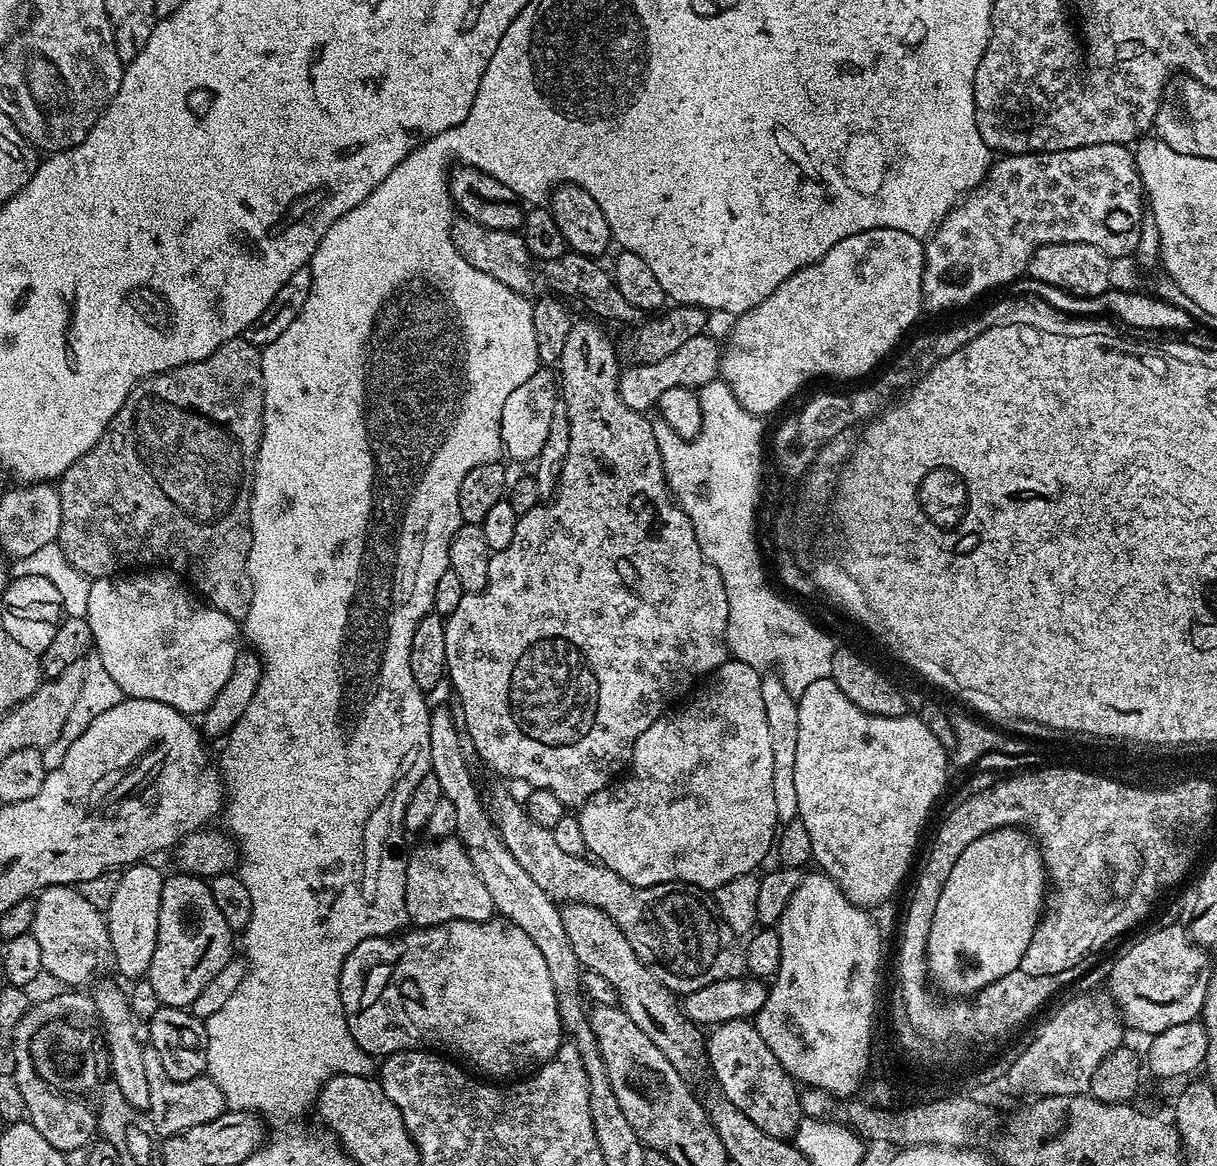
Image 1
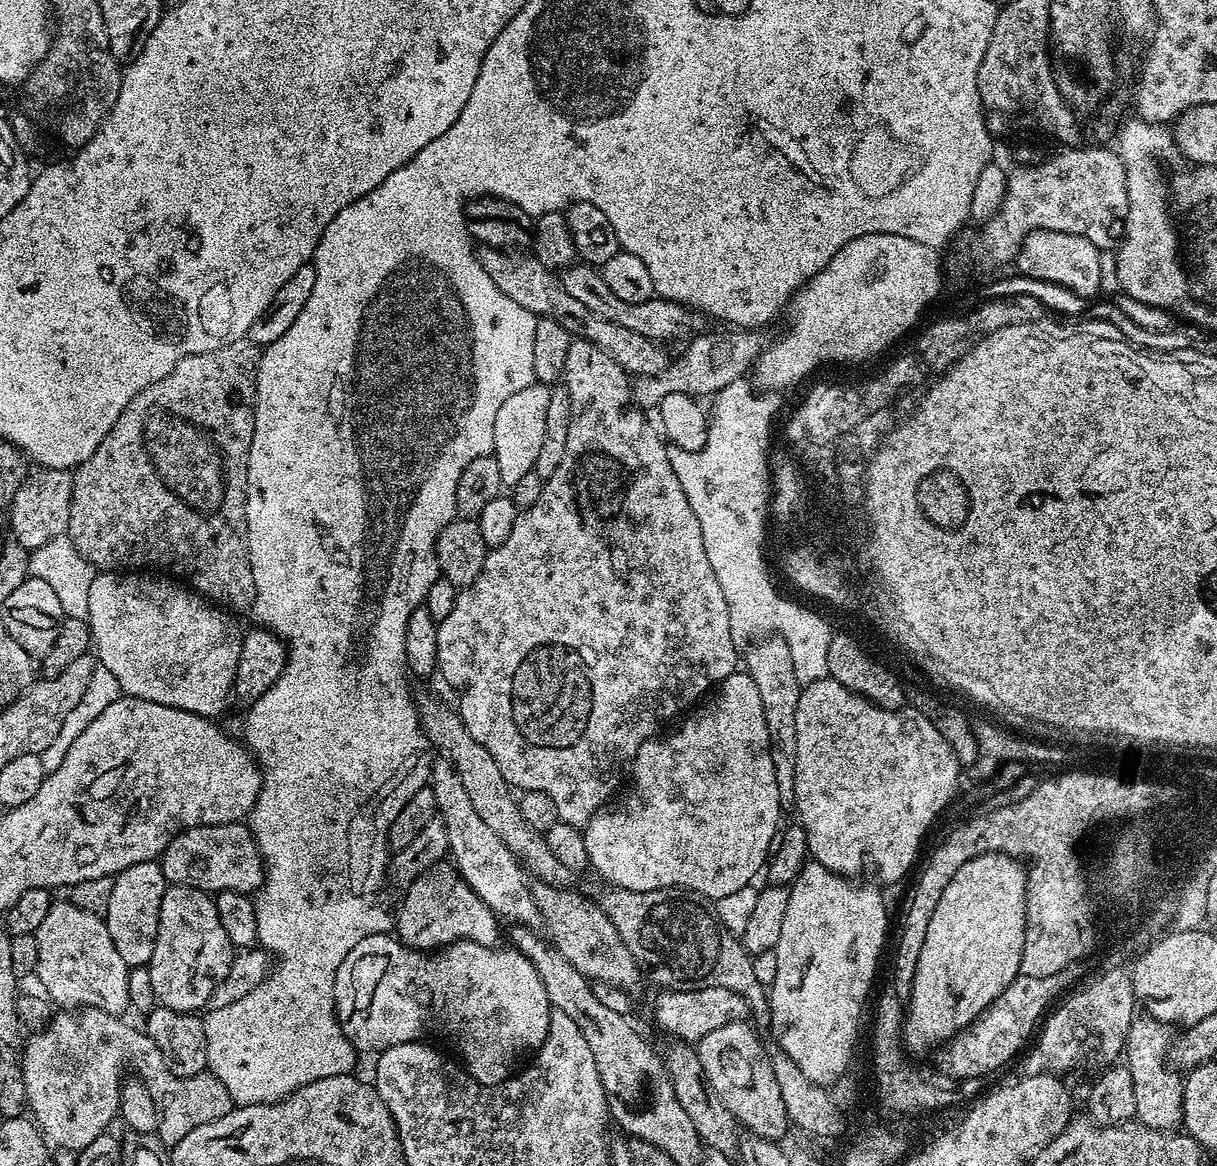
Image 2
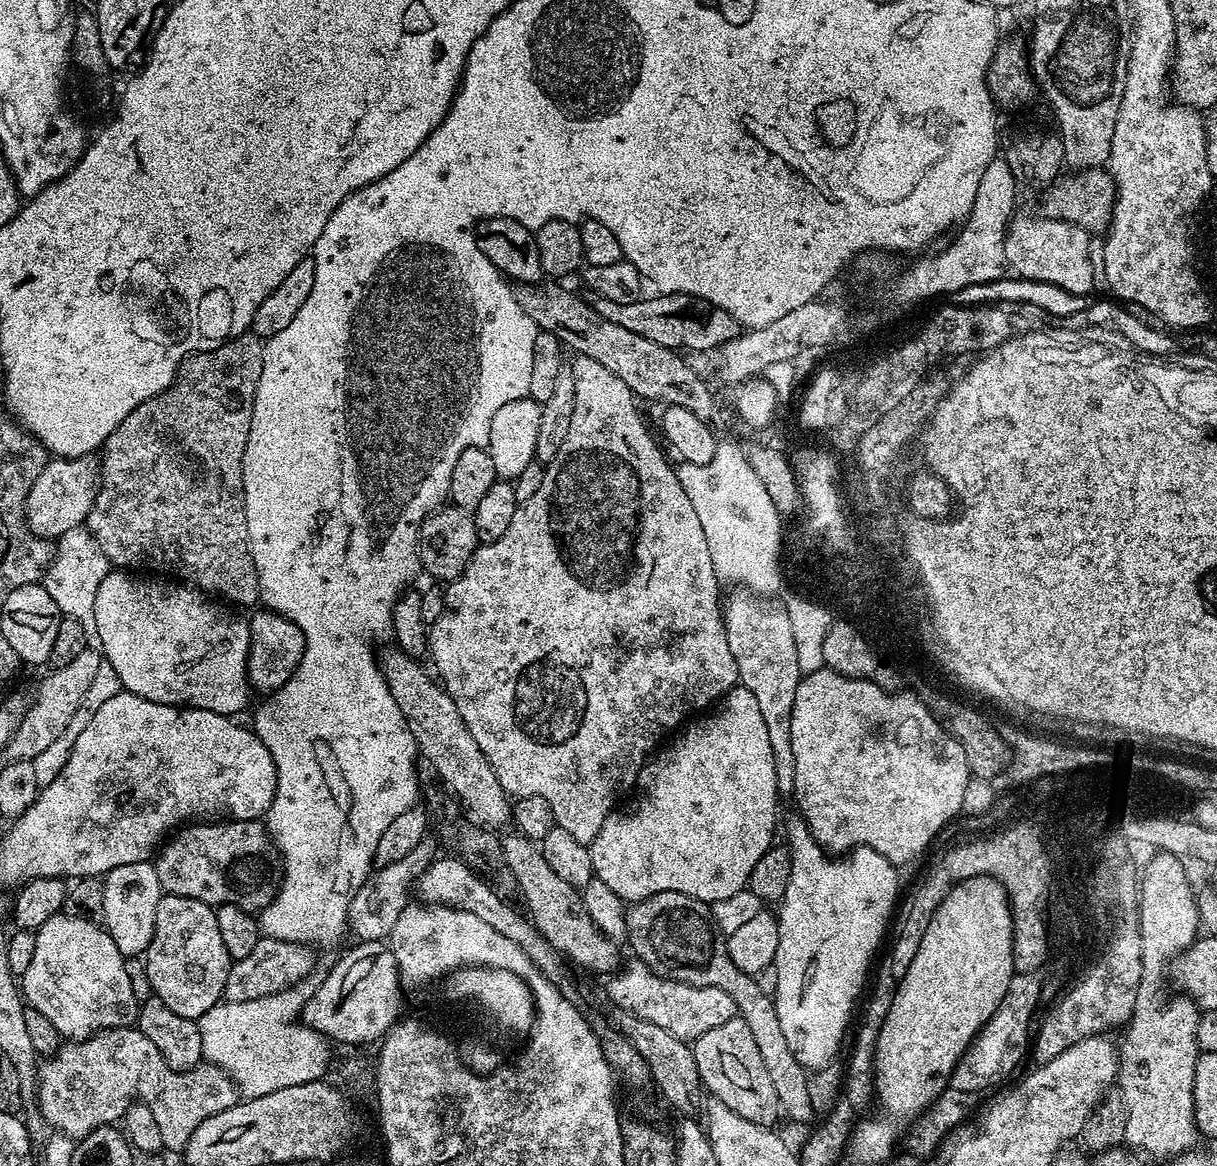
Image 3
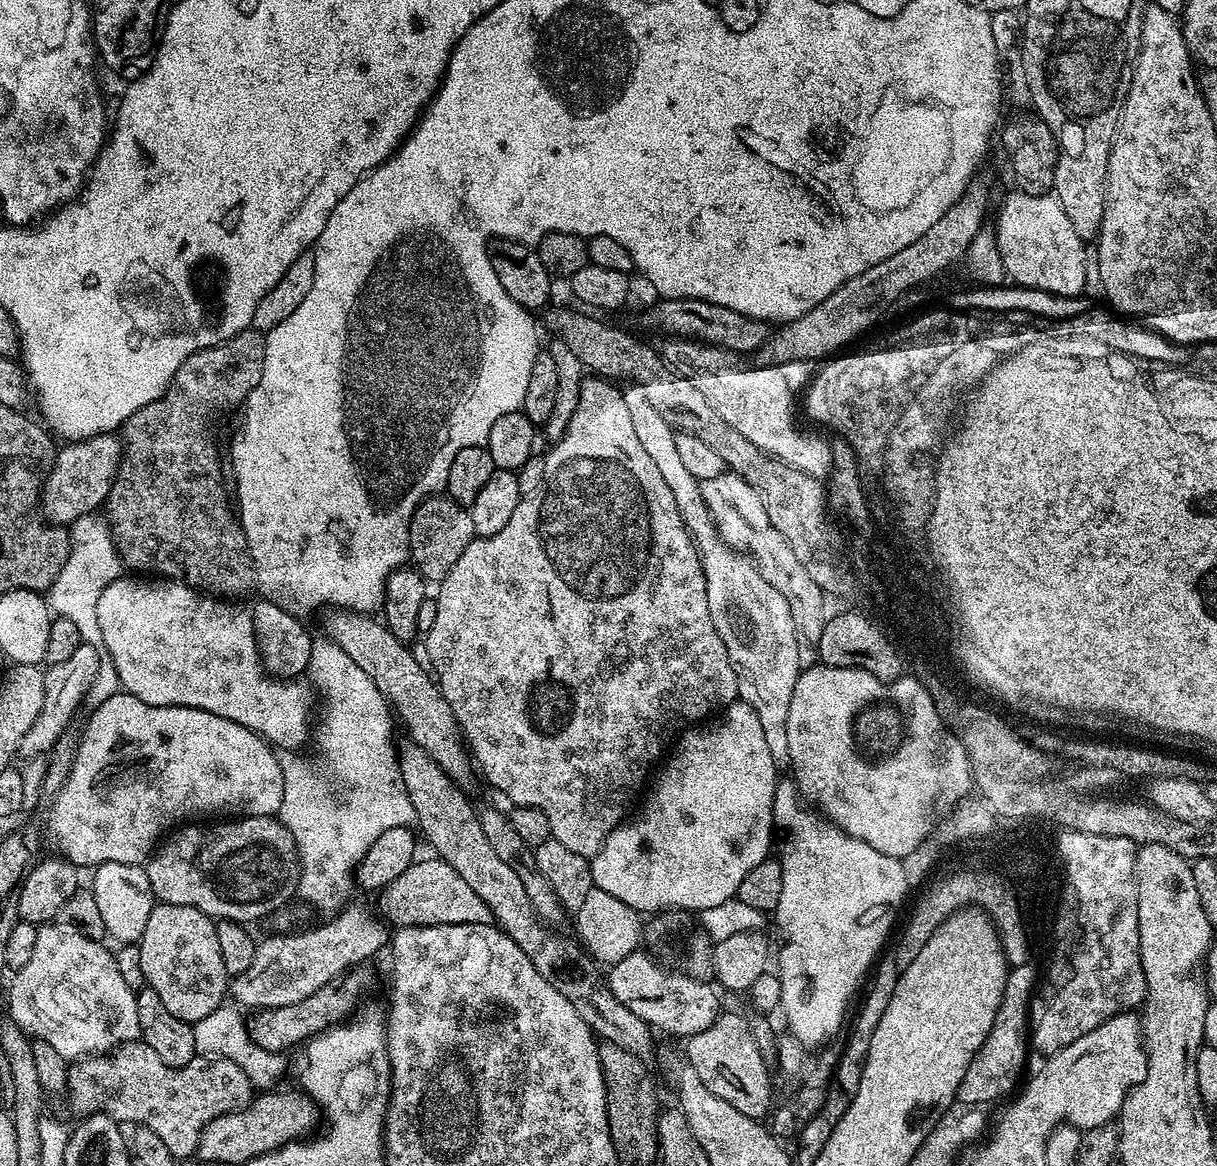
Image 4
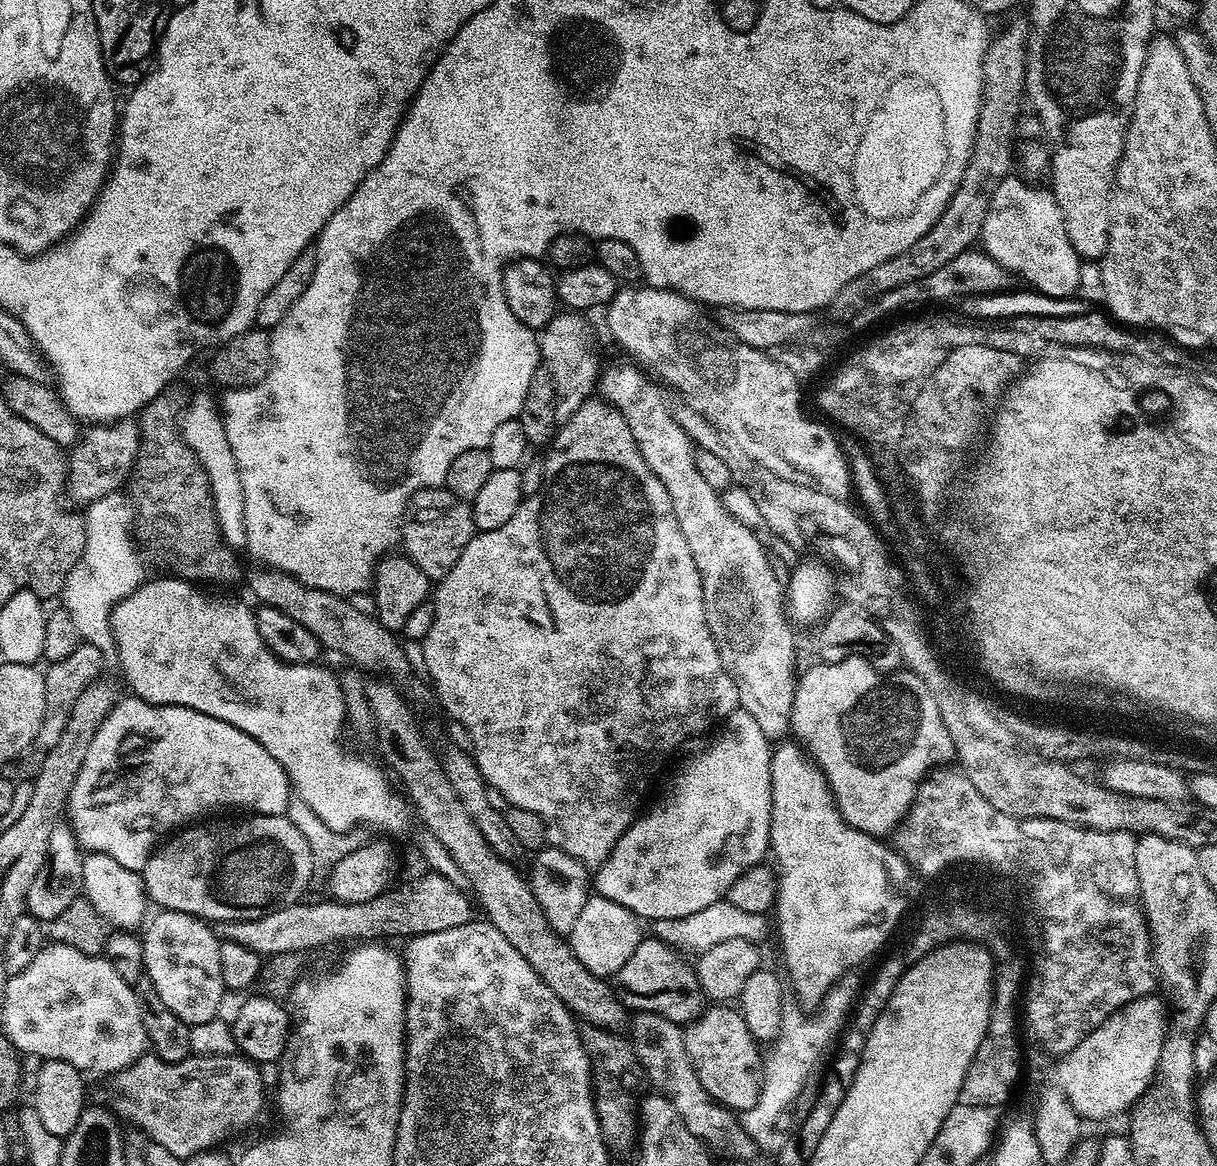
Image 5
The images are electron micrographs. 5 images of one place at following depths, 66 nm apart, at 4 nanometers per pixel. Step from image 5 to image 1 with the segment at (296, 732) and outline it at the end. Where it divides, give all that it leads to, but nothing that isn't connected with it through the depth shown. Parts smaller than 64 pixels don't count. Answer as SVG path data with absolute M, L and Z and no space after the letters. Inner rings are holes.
M136 570L131 574L117 574L115 576L101 576L93 579L89 586L89 608L86 615L88 625L92 631L92 643L95 655L106 666L106 674L114 678L114 682L124 692L125 697L133 700L153 700L154 702L166 702L166 706L174 706L174 710L185 714L203 714L218 698L218 690L226 686L226 681L230 678L230 670L234 670L234 658L242 651L242 628L241 625L222 610L212 607L205 602L181 577L171 570Z

